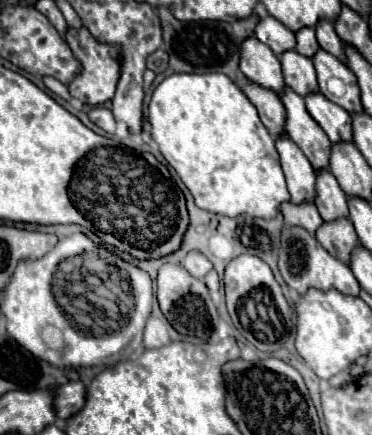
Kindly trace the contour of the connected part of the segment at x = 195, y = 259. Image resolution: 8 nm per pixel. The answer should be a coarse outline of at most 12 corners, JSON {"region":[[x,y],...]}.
{"region":[[197,250],[189,252],[183,266],[191,276],[205,278],[213,264]]}

